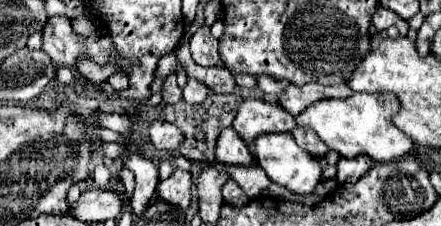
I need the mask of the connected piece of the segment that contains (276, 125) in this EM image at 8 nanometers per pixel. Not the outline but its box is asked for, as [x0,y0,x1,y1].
[234,98,294,144]

